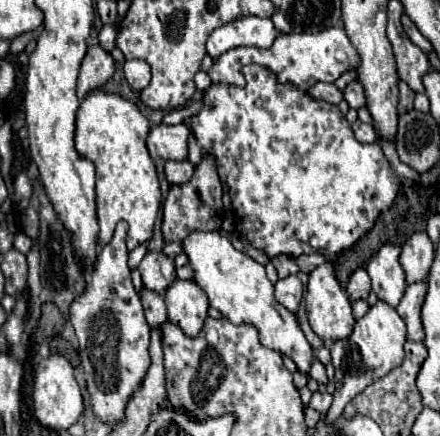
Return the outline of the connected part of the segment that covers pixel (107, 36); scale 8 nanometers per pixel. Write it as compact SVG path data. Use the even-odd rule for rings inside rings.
M105 24L101 30L99 30L99 44L111 52L115 48L115 38L117 38L117 26L115 24Z

